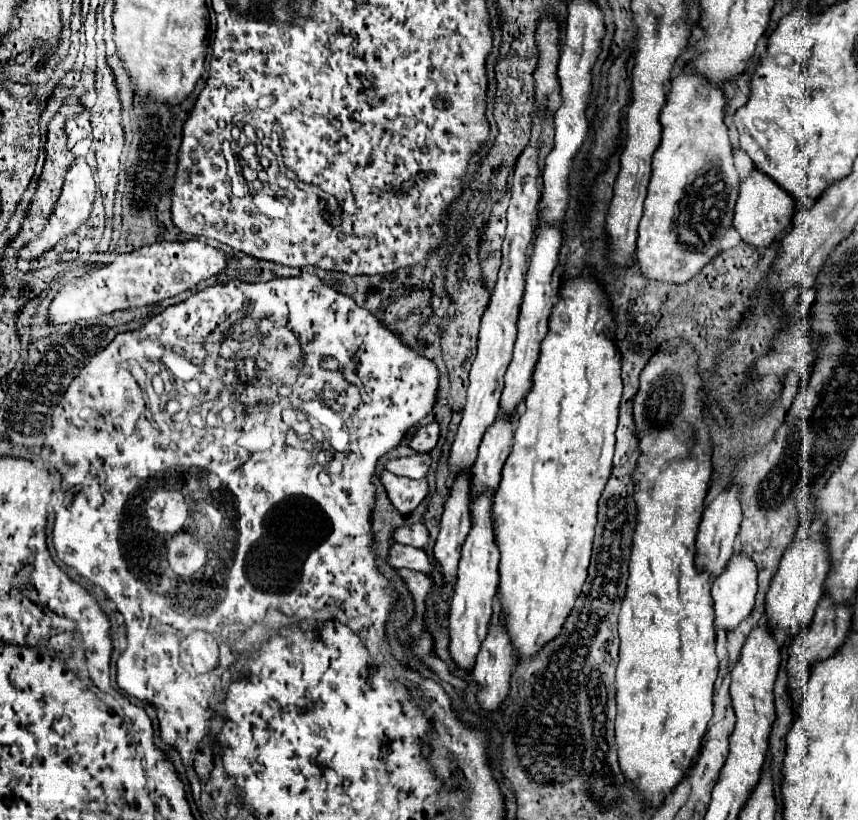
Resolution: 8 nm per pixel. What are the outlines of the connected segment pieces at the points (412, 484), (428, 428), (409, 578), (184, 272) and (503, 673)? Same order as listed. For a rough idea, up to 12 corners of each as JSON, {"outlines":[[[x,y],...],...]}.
{"outlines":[[[380,473],[390,503],[412,513],[428,495],[426,479]],[[428,423],[410,439],[416,453],[428,453],[440,437],[438,423]],[[398,569],[414,599],[414,621],[424,615],[432,581],[424,573]],[[162,241],[62,285],[48,323],[160,303],[226,269]],[[502,619],[472,671],[476,701],[498,711],[516,665]]]}

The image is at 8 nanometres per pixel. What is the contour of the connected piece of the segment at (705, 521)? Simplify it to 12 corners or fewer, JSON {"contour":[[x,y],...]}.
{"contour":[[730,485],[702,515],[696,569],[716,579],[734,553],[742,509]]}

